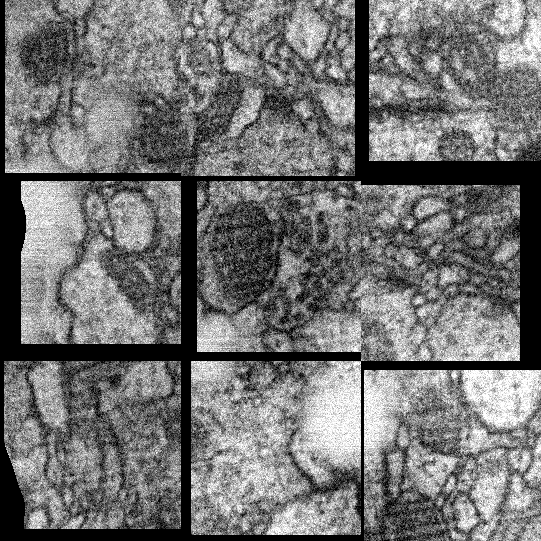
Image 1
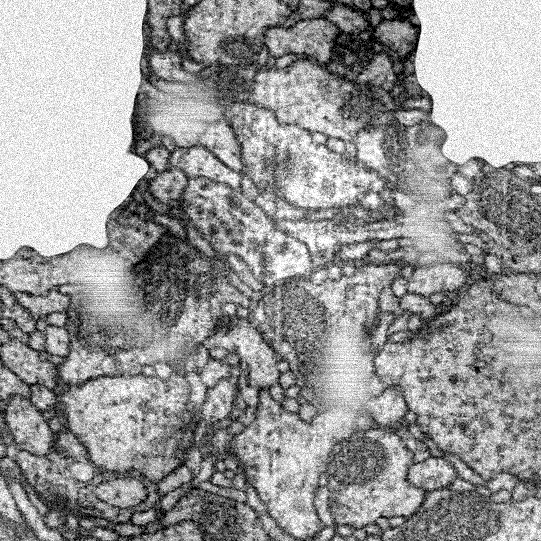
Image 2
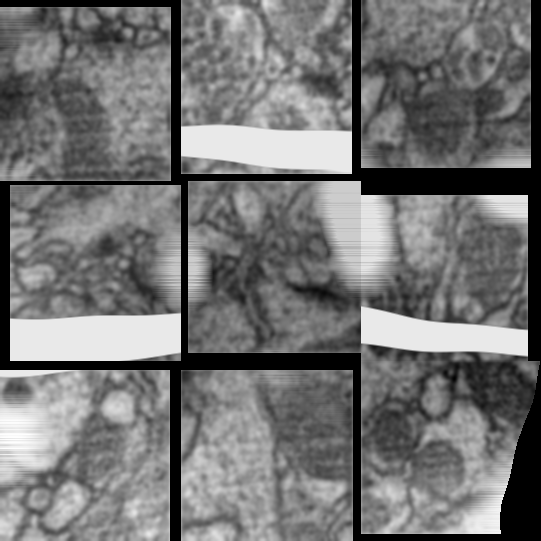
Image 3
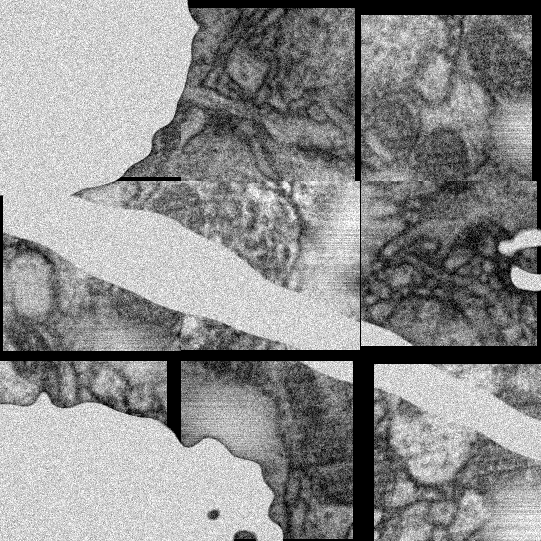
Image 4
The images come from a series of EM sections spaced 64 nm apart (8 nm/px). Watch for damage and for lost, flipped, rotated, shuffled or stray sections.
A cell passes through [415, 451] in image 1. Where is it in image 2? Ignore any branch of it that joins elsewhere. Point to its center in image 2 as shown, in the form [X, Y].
[57, 340]

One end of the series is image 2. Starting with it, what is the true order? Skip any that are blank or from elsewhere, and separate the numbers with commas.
2, 3, 4, 1

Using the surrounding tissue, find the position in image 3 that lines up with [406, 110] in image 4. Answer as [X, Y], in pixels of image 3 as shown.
[404, 419]

